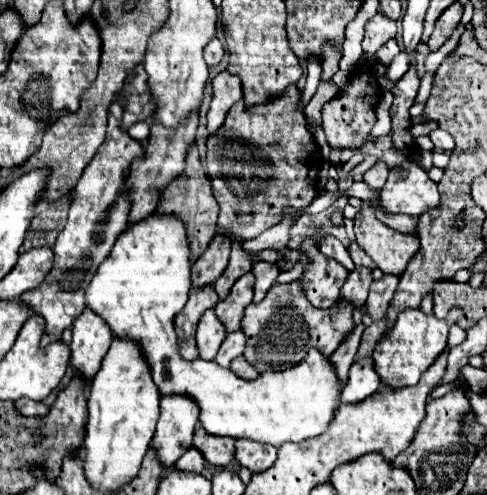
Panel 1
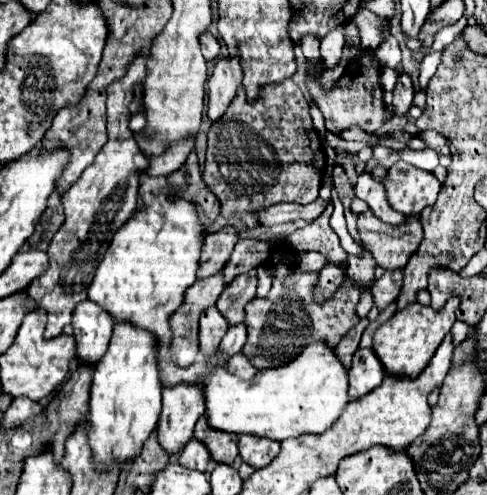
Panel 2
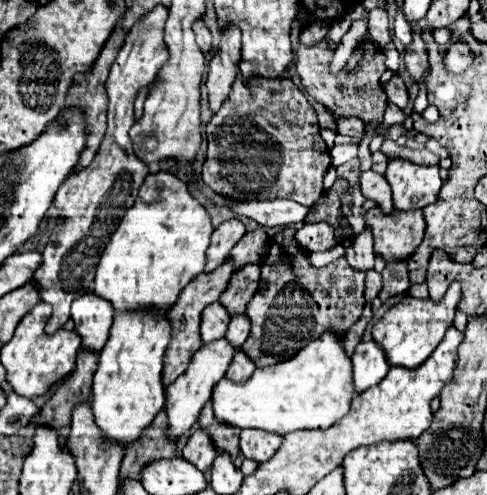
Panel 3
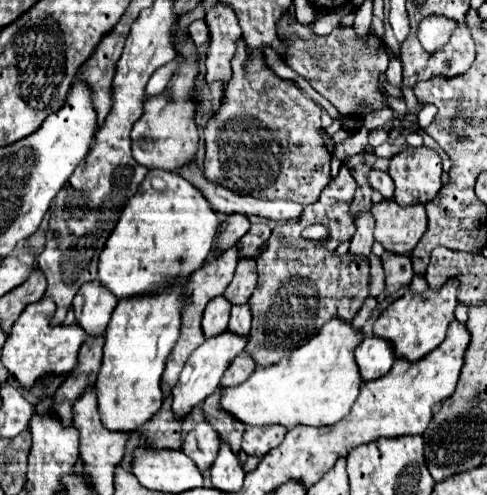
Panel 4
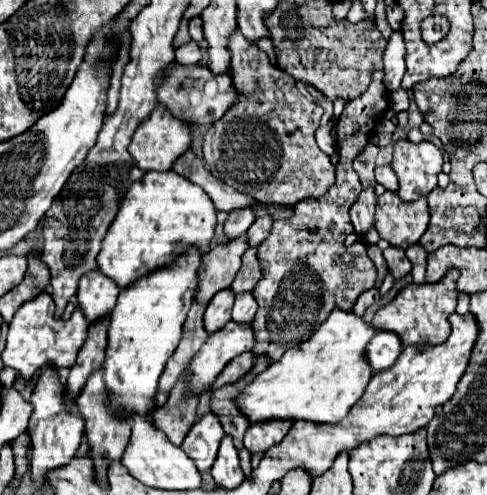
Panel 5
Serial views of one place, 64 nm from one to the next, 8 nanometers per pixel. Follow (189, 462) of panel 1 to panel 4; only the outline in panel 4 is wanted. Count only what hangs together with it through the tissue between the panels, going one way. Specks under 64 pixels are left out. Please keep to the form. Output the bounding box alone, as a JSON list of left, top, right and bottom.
[182,422,220,470]

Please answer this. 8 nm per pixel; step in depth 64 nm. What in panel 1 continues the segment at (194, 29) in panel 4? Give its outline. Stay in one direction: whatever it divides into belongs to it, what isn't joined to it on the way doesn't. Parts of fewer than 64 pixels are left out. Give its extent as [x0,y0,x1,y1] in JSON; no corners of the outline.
[204,38,224,68]

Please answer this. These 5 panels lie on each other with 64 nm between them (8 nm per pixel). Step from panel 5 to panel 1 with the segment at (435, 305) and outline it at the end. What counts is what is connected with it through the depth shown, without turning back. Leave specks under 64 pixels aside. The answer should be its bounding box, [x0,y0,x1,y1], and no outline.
[372,310,456,390]

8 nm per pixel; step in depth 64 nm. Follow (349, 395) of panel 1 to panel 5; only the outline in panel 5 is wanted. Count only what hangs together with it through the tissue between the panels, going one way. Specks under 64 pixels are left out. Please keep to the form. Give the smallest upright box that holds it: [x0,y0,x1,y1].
[368,332,402,374]

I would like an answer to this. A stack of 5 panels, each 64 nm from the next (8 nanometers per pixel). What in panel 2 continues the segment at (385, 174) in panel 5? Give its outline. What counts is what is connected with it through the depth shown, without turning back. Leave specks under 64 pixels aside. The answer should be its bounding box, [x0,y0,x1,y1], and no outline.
[356,172,406,226]

